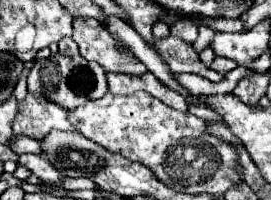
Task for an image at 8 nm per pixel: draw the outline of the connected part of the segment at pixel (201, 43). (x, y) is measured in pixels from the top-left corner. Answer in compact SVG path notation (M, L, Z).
M200 25L198 38L195 43L193 43L193 47L195 47L197 51L203 51L205 47L208 47L210 45L215 34L216 32L210 27L206 25Z

